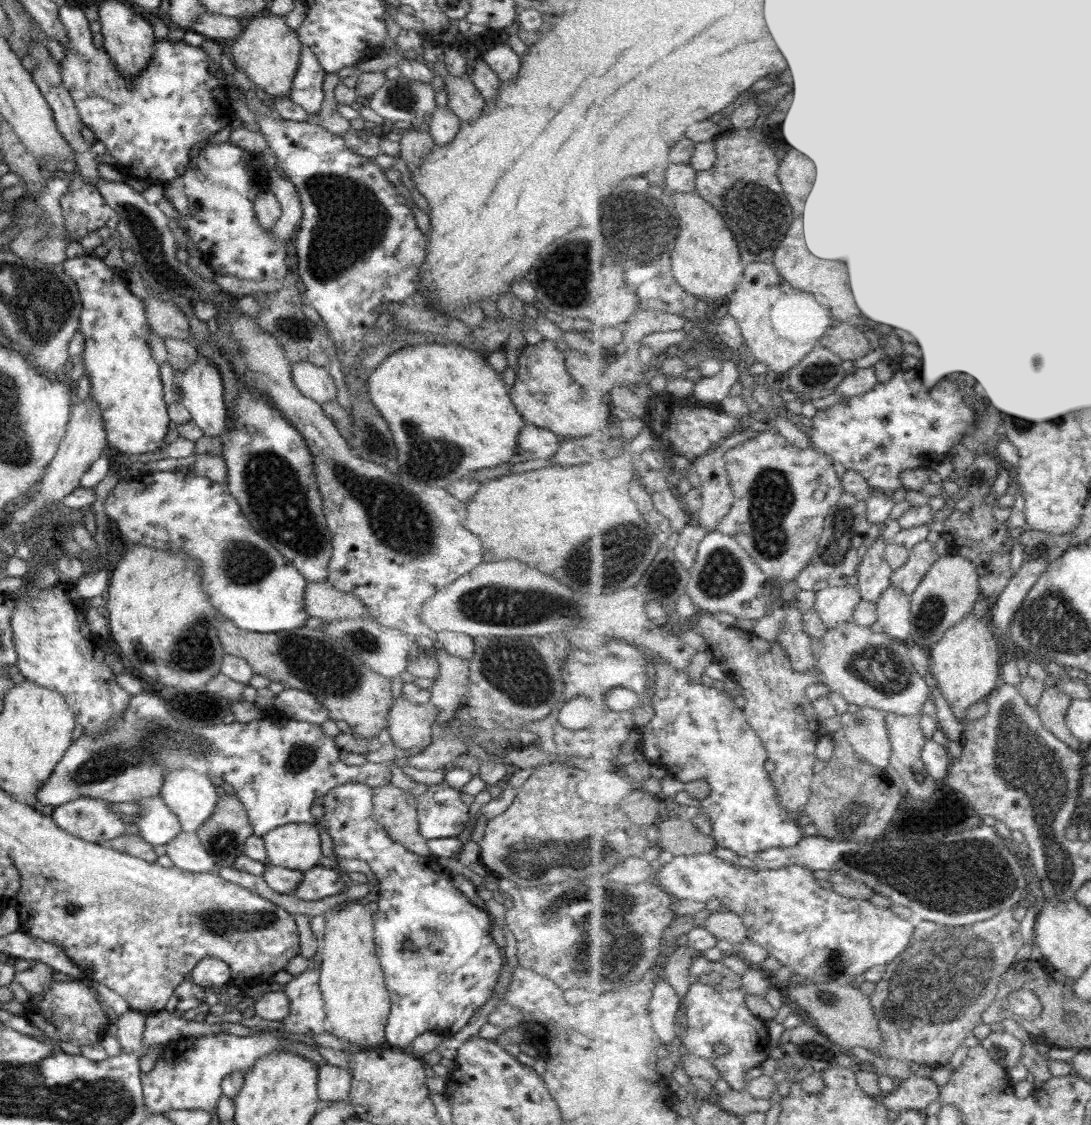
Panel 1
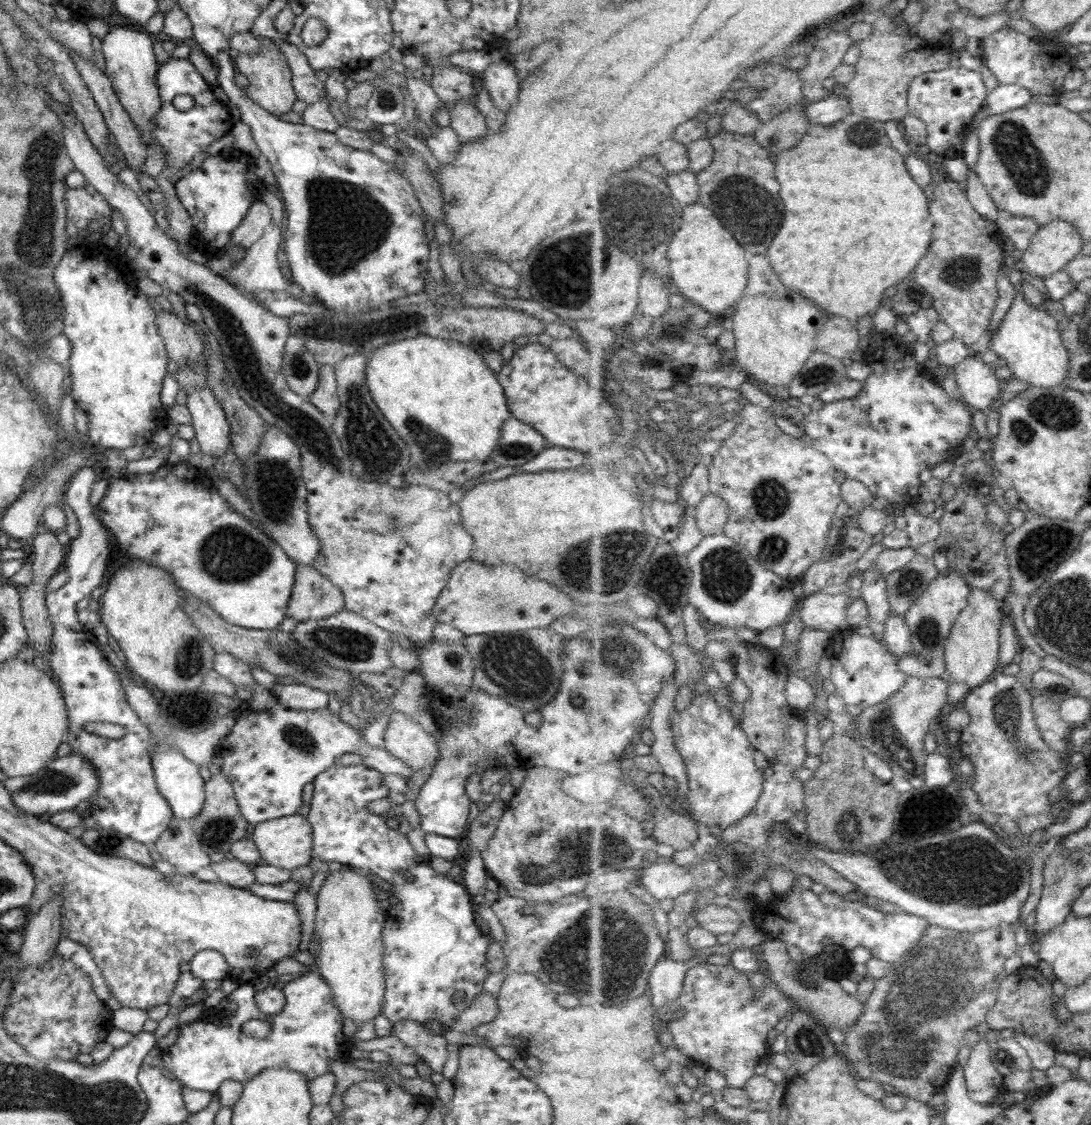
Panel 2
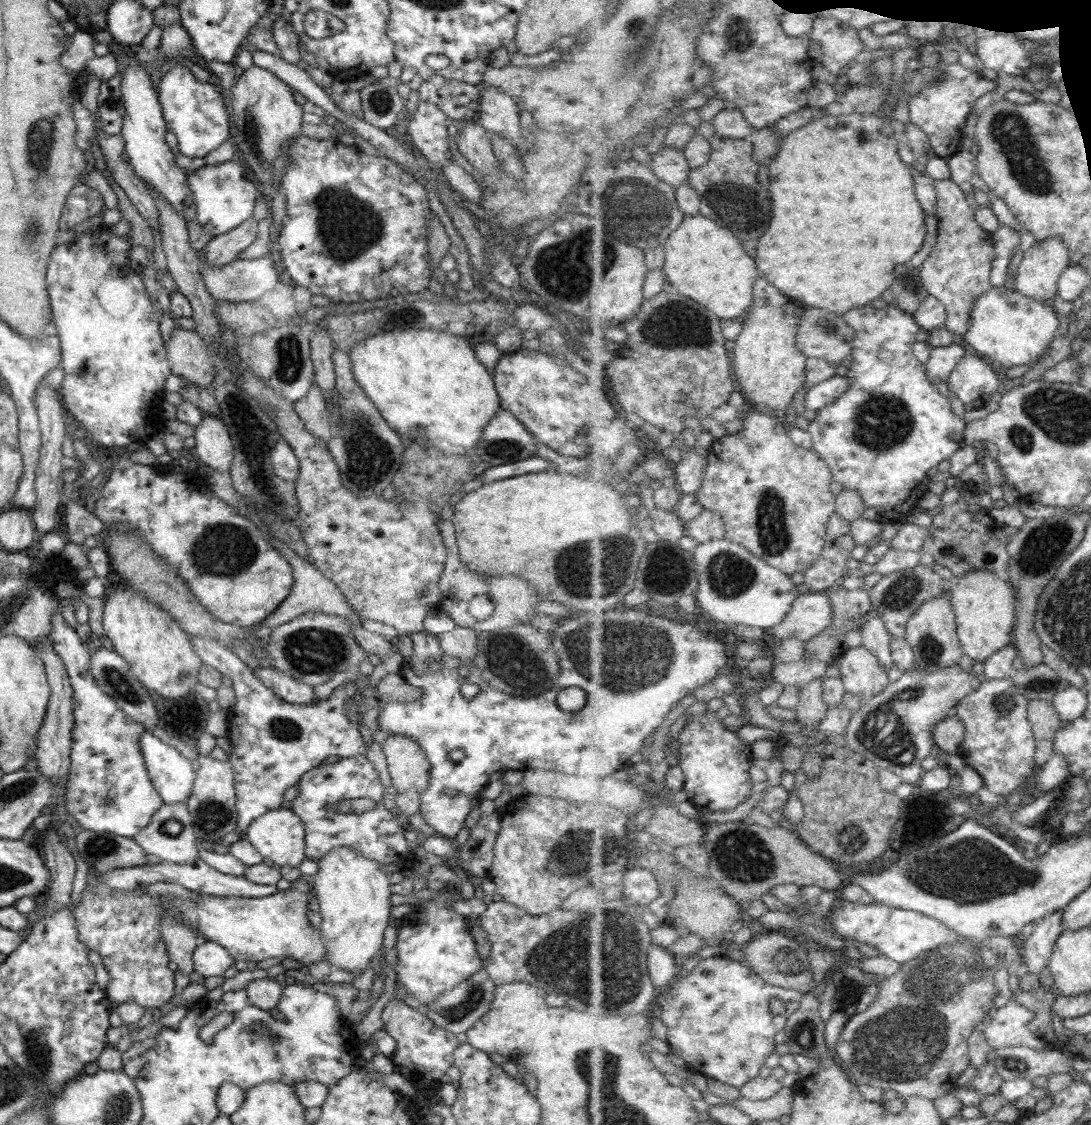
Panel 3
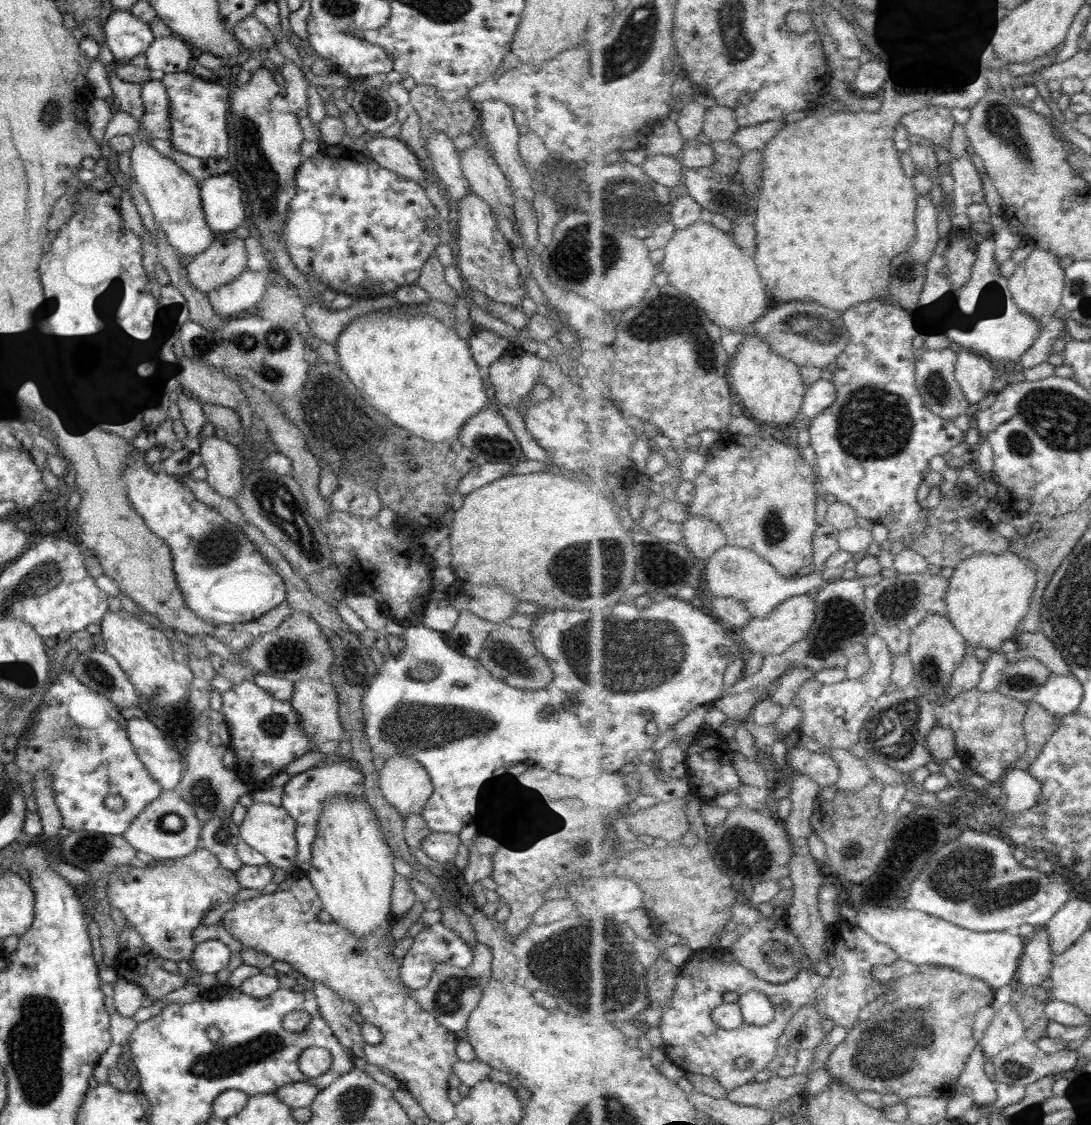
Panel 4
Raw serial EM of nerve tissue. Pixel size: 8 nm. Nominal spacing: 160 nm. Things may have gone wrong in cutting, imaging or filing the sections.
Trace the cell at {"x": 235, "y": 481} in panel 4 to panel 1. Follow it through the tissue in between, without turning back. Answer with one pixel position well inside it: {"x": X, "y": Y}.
{"x": 202, "y": 389}

